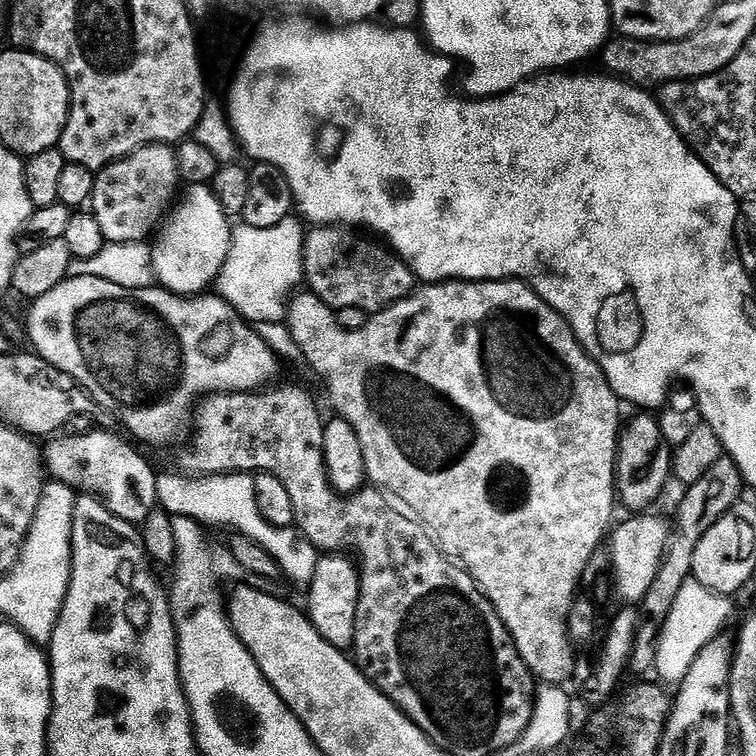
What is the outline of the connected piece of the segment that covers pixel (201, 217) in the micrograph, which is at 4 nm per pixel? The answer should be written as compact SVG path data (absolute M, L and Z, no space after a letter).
M189 185L184 191L157 233L158 240L155 243L153 241L152 269L157 283L168 291L176 295L199 295L207 289L205 287L208 284L213 285L219 277L229 252L232 226L207 185Z

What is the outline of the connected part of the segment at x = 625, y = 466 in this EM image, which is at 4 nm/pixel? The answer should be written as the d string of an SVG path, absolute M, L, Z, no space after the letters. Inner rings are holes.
M636 414L632 421L627 421L621 431L616 453L616 495L621 505L625 504L632 514L644 514L664 492L672 476L672 457L669 445L662 435L661 421L656 421L652 414Z

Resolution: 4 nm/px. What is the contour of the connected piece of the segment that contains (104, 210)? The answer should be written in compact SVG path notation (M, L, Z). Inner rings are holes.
M148 144L95 173L90 211L110 244L139 244L161 227L181 187L176 150L170 144Z

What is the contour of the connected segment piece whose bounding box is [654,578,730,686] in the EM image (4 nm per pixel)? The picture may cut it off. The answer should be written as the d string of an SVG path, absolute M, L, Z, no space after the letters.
M690 578L678 590L678 596L674 598L668 616L660 625L660 636L656 639L654 672L661 676L659 679L665 685L679 685L697 654L709 641L717 637L718 628L723 626L730 612L728 604L729 601L725 597L719 596L717 592L711 592L694 578Z

